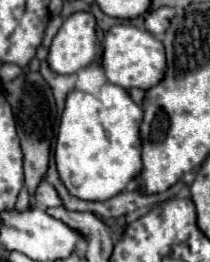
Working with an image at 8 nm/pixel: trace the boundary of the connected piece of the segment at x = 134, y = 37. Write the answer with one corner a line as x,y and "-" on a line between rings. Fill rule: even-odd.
114,25
104,35
102,47
102,67
108,81
114,85
120,85
124,89
138,87
146,91
150,89
150,85
158,85
158,81
162,81
162,73
166,73
166,53
162,53
162,41
146,29
138,29
132,25

